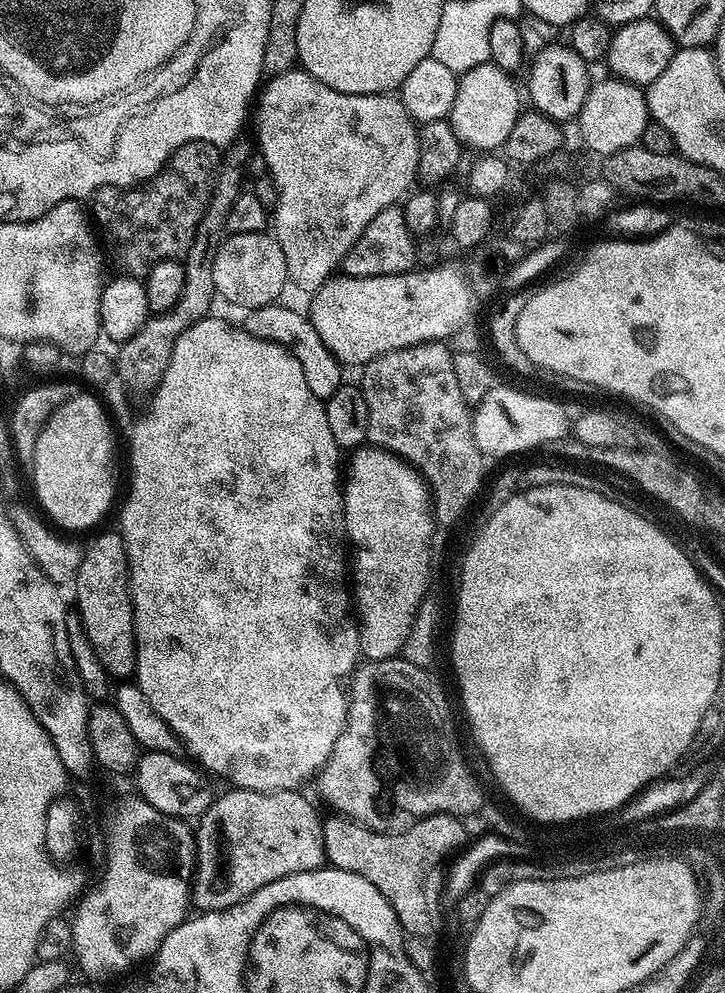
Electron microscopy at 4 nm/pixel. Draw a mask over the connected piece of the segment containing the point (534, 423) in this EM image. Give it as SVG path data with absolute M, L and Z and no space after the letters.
M516 386L492 388L488 397L482 401L480 410L473 415L472 429L481 452L488 458L512 456L515 452L528 452L539 445L548 446L552 444L548 436L555 436L559 441L569 431L556 404L529 399L528 391L521 391Z

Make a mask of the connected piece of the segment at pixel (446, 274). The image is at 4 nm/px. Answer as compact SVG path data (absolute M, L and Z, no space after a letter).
M442 264L397 276L354 278L340 274L327 280L311 297L314 330L344 366L363 366L390 350L447 341L472 312L473 285L465 273L464 277L458 269Z

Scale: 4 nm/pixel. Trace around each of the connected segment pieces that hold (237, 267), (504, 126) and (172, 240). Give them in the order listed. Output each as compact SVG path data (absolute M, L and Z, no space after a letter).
M267 231L237 236L228 234L220 241L214 258L214 286L221 301L229 300L243 310L261 308L277 303L289 284L286 254L282 254L282 246L278 246L275 235Z
M494 63L483 64L482 66L474 66L474 70L463 73L459 77L456 93L454 94L454 106L450 113L450 123L454 134L458 134L461 145L472 148L484 148L480 150L500 150L505 147L510 130L514 129L514 124L522 113L520 106L520 96L522 100L522 92L516 89L516 84L511 75L501 70Z
M204 140L190 142L168 158L157 176L143 184L127 190L106 186L92 193L90 212L95 227L106 248L108 243L110 256L112 251L125 273L144 274L159 260L180 260L188 253L216 189L216 178L222 167L220 152L217 145Z

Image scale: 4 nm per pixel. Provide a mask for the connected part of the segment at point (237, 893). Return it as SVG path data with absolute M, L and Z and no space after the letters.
M233 787L232 792L224 792L213 799L210 807L206 809L204 815L199 817L200 829L195 829L196 838L196 867L194 875L190 881L190 904L197 913L201 912L221 912L262 890L262 886L270 886L270 882L278 882L287 876L293 876L299 872L312 872L315 868L323 868L326 864L324 854L324 822L321 813L316 813L316 808L303 796L303 791L293 790L291 792L255 792L249 788Z

